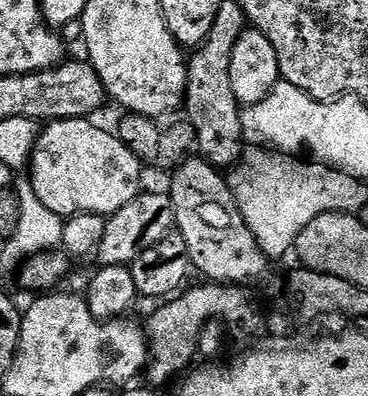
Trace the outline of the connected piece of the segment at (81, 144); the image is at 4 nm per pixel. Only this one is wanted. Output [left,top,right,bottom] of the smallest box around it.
[28,117,143,219]

